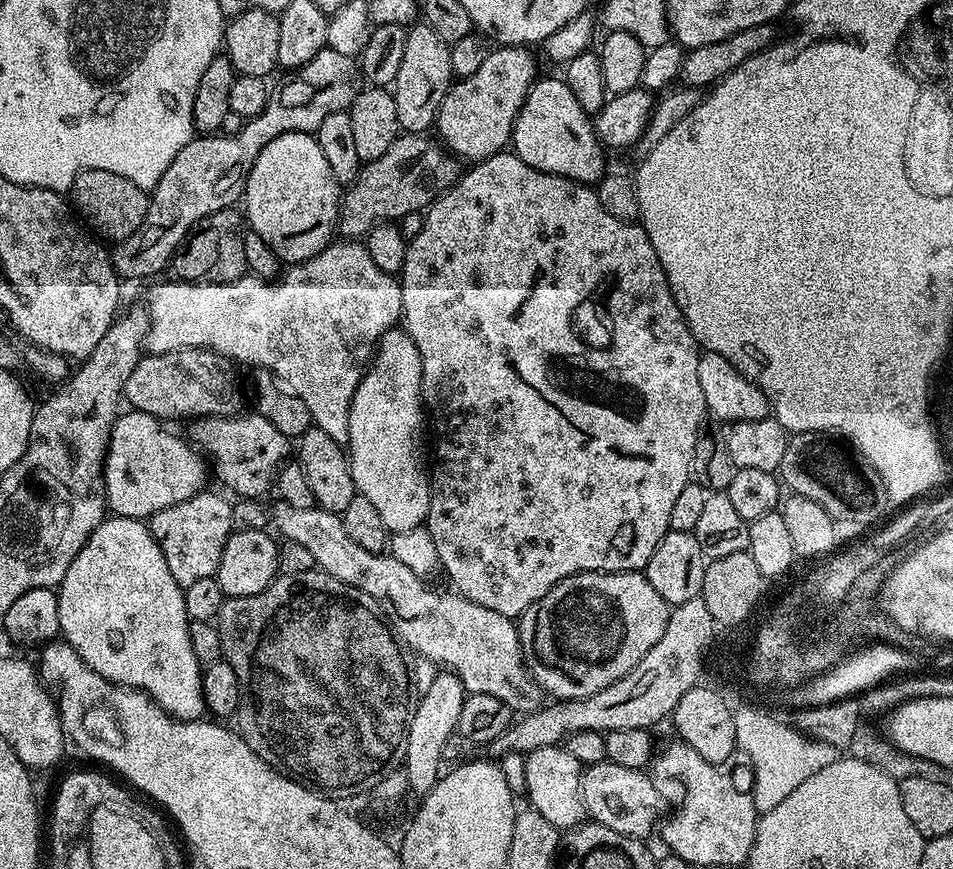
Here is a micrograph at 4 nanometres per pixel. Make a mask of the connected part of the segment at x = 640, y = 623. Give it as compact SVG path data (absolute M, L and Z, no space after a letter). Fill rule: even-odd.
M643 571L638 572L579 572L566 577L558 582L544 595L534 611L529 610L519 617L518 631L520 644L524 648L526 663L532 679L540 685L545 693L551 694L557 701L584 700L590 694L598 694L606 686L618 682L634 666L638 666L636 658L644 656L646 651L646 598L654 596L654 586L650 586L648 577ZM600 594L612 596L624 618L626 626L626 640L622 642L622 648L614 648L610 652L604 652L602 656L602 624L604 618L610 618L610 612L600 612Z

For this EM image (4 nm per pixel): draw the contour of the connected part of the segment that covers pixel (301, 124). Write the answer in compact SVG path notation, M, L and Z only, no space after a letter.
M329 47L314 54L314 58L293 76L296 77L269 95L262 114L247 117L238 131L200 134L178 150L174 162L166 166L166 174L162 174L158 186L151 189L142 226L111 249L110 259L121 281L144 280L147 276L158 275L163 268L165 271L172 263L176 247L199 220L241 203L250 170L265 146L282 134L315 133L326 114L349 111L358 91L357 61Z

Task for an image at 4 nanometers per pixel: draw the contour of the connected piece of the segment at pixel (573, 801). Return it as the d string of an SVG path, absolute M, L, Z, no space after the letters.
M560 744L542 746L538 750L527 753L524 757L526 770L526 786L524 792L530 803L531 811L542 814L550 826L557 830L571 830L586 820L580 778L582 766L574 754L568 752L567 747Z

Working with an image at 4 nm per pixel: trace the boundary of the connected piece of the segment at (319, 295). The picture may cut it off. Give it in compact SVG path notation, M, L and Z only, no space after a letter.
M352 238L339 242L341 244L329 243L314 258L291 265L288 273L283 273L284 280L269 282L259 276L245 274L233 284L171 282L154 285L146 299L150 318L147 351L211 348L233 361L257 364L257 369L272 373L277 381L286 385L287 391L306 402L306 410L310 410L315 427L326 430L326 434L341 446L347 445L354 390L358 390L358 382L372 363L380 339L387 336L391 328L397 327L401 319L402 290L393 273L378 270L363 243Z

